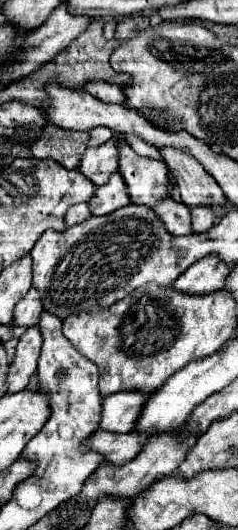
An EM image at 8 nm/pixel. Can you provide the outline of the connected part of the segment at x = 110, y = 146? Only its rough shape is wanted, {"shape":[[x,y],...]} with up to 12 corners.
{"shape":[[120,141],[86,149],[78,169],[94,185],[118,171]]}

